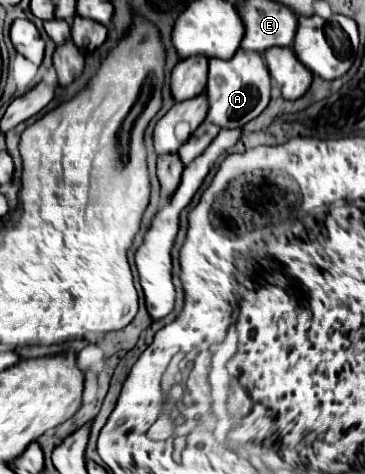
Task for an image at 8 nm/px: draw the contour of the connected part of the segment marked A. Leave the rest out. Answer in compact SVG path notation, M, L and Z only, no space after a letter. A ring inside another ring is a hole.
M238 49L236 55L228 61L210 59L206 97L208 97L208 113L204 121L214 123L222 129L244 127L248 121L258 117L260 111L264 111L270 101L270 73L262 55Z

